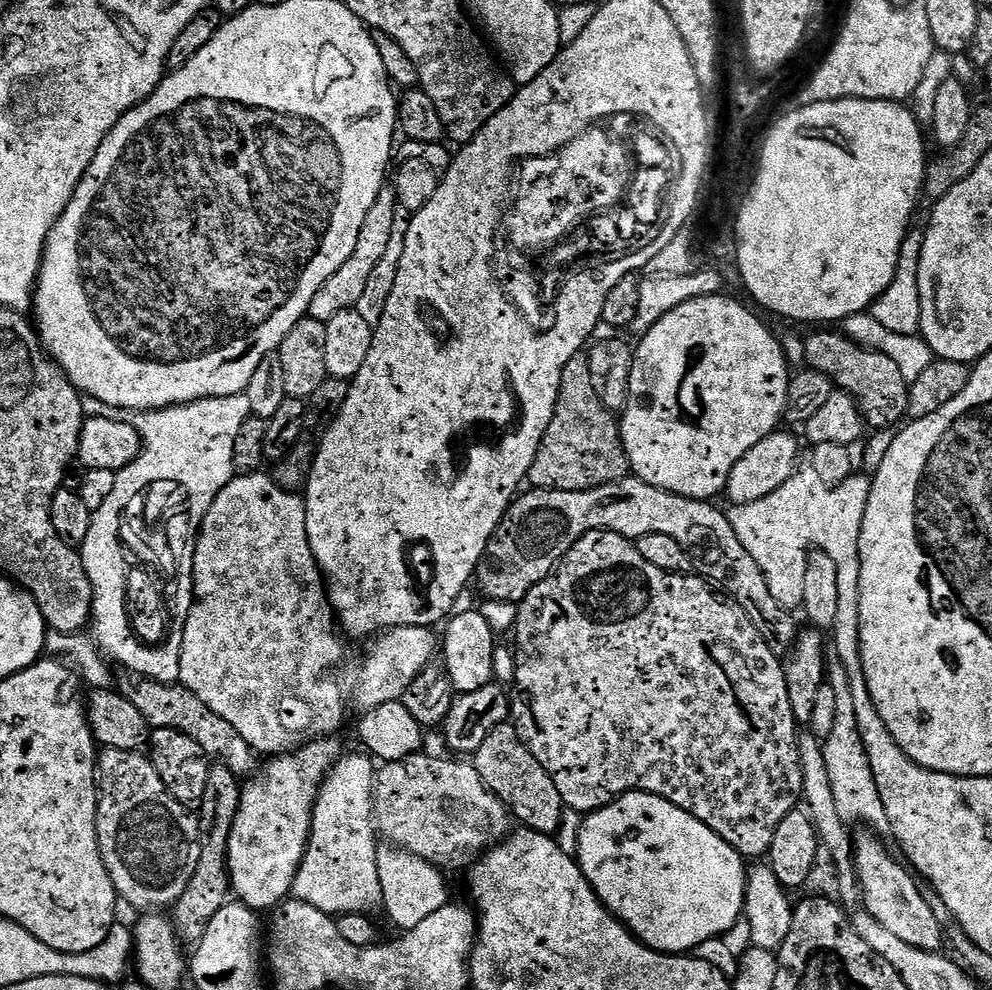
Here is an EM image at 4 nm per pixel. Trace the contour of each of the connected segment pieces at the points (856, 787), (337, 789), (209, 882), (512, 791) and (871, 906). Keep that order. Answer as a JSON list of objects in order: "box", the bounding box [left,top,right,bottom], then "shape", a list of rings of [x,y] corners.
[{"box":[822,658,887,833],"shape":[[[832,658],[827,661],[826,682],[834,690],[834,726],[830,734],[823,737],[822,743],[826,771],[830,774],[830,791],[834,794],[834,802],[838,802],[838,814],[849,826],[869,824],[873,833],[887,833],[886,810],[878,794],[878,782],[874,782],[874,770],[870,770],[870,758],[866,758],[866,746],[862,746],[862,734],[858,734],[858,714],[854,714],[850,678],[840,660]]]},{"box":[291,752,383,918],"shape":[[[360,752],[353,756],[341,755],[332,765],[331,772],[324,777],[315,811],[340,812],[340,820],[320,815],[313,819],[308,848],[292,883],[291,895],[295,899],[318,906],[318,910],[327,912],[333,918],[344,916],[347,912],[371,913],[371,908],[381,907],[383,898],[376,857],[378,829],[374,819],[377,769],[372,768],[373,757]]]},{"box":[170,763,241,946],"shape":[[[213,763],[210,774],[206,778],[206,794],[202,794],[198,805],[198,867],[194,870],[194,878],[190,878],[190,886],[182,890],[182,894],[170,909],[170,919],[185,945],[195,946],[199,943],[210,920],[224,904],[229,903],[232,892],[232,878],[228,871],[228,843],[234,818],[240,813],[241,781],[225,764]]]},{"box":[474,722,564,834],"shape":[[[505,722],[490,730],[486,742],[482,742],[482,746],[478,746],[474,753],[474,763],[489,790],[523,827],[545,834],[556,832],[562,822],[564,799],[562,794],[558,794],[558,786],[554,786],[554,778],[546,774],[542,762],[538,762],[538,758],[534,758],[534,754],[530,754],[530,750],[522,742],[515,724]]]},{"box":[854,835,940,952],"shape":[[[857,835],[854,840],[856,877],[860,880],[863,907],[874,919],[882,922],[882,926],[886,926],[890,934],[902,938],[902,942],[918,946],[918,950],[940,952],[940,920],[936,917],[935,910],[928,905],[927,898],[920,893],[921,885],[917,877],[884,849],[884,844],[880,841],[883,839],[867,835]]]}]

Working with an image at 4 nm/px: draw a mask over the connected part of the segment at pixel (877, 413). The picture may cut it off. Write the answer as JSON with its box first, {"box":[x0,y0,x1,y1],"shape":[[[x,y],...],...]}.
{"box":[804,330,909,430],"shape":[[[836,330],[809,331],[812,333],[804,340],[804,360],[808,363],[805,365],[811,371],[826,374],[837,389],[848,392],[856,400],[863,421],[869,429],[877,430],[899,425],[905,419],[908,410],[909,383],[902,378],[897,363],[885,354],[872,352],[856,344],[839,331],[832,331]]]}

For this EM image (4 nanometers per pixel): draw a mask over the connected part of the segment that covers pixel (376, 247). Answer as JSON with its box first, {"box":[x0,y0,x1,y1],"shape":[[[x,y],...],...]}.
{"box":[308,186,397,324],"shape":[[[386,186],[378,194],[374,206],[370,206],[370,211],[366,214],[366,222],[362,222],[362,231],[358,234],[358,246],[354,246],[354,254],[334,270],[334,274],[314,294],[314,298],[308,307],[308,315],[313,316],[318,322],[327,324],[334,314],[342,314],[342,310],[355,309],[358,298],[362,298],[362,293],[366,290],[366,281],[370,278],[374,266],[382,262],[382,254],[386,254],[386,246],[390,242],[390,234],[394,234],[394,214],[397,210],[396,192]]]}

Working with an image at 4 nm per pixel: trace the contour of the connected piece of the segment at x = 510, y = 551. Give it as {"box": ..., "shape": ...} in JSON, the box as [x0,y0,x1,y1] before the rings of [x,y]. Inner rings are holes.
{"box":[474,474,798,658],"shape":[[[631,474],[594,490],[524,490],[513,499],[504,520],[496,527],[496,533],[476,568],[474,584],[480,587],[486,599],[516,606],[526,594],[530,594],[530,590],[534,590],[534,586],[538,586],[538,582],[555,570],[560,559],[586,534],[607,530],[633,542],[642,538],[642,534],[670,534],[670,538],[690,554],[693,565],[700,568],[701,564],[699,575],[715,582],[735,600],[754,622],[766,646],[770,646],[774,655],[783,658],[796,641],[798,623],[792,617],[795,615],[770,594],[766,574],[762,574],[750,550],[738,542],[729,513],[716,506],[707,500],[691,500],[650,486],[650,482],[642,482]]]}

